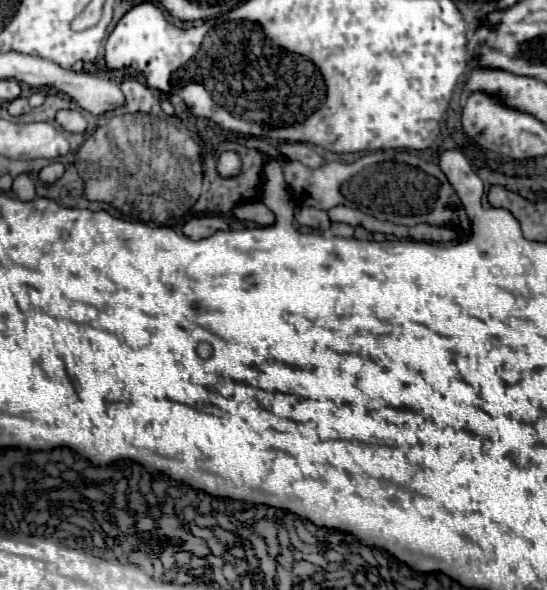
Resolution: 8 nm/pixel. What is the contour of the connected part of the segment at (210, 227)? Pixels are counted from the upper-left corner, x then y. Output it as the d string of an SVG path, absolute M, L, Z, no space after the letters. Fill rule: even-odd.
M202 215L202 217L192 217L186 225L184 225L184 235L188 235L190 239L204 239L210 237L216 231L222 229L230 229L228 221L222 217L212 217L212 215Z

